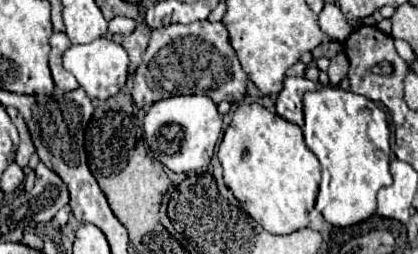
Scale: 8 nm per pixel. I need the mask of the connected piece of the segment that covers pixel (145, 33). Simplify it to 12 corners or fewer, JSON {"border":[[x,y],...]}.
{"border":[[143,22],[129,36],[113,36],[133,68],[141,64],[151,30]]}

